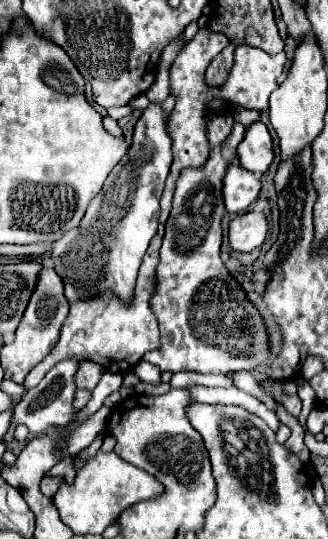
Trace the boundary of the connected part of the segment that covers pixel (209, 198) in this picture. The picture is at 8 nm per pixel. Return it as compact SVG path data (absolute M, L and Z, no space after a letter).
M212 113L208 123L208 161L198 169L184 169L176 181L174 207L160 249L158 289L150 301L160 321L162 341L156 351L144 355L144 361L160 367L160 371L196 371L232 379L232 373L250 373L270 357L268 333L260 311L248 301L246 291L242 291L220 259L222 217L226 213L222 179L230 165L222 157L222 143L228 139L232 125L232 115Z

